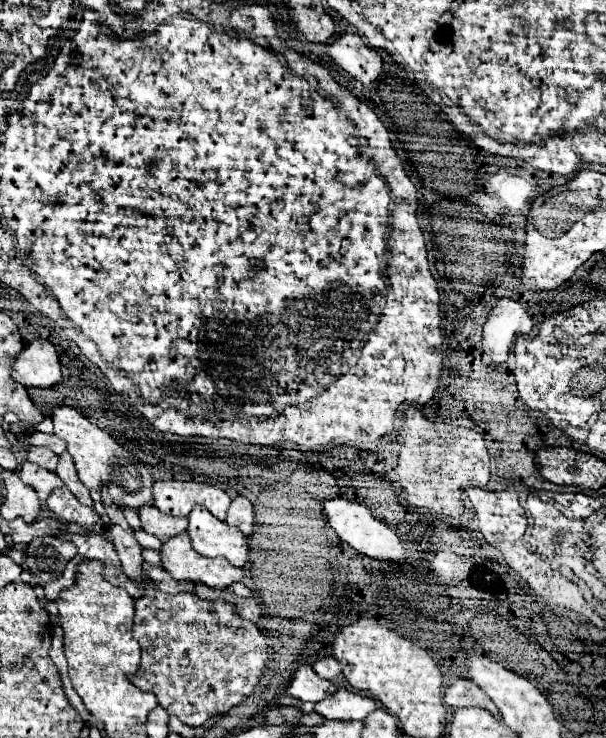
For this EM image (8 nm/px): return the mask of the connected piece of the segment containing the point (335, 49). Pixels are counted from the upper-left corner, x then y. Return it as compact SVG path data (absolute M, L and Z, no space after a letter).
M341 34L325 48L325 54L337 60L337 64L361 84L375 82L383 70L383 62L377 50L365 48L365 40L357 34Z

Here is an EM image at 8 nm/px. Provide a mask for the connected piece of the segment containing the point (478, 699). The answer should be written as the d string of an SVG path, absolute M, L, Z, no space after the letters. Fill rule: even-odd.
M457 680L445 690L445 704L451 708L467 708L467 706L483 706L487 708L497 720L501 720L501 714L497 706L491 702L491 698L471 680Z

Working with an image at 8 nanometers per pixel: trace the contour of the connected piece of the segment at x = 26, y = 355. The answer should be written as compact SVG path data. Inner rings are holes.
M49 340L29 342L15 358L11 376L31 388L49 388L61 380L61 364L55 346Z

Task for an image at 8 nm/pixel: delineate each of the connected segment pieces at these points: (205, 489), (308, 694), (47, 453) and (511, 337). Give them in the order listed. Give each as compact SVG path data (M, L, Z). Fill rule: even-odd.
M167 480L153 484L153 502L159 510L171 516L187 516L193 506L203 504L213 516L225 520L231 496L213 484Z
M299 666L295 670L295 674L291 676L289 686L287 686L287 694L289 696L305 700L305 702L319 702L321 698L327 698L335 690L337 688L331 682L319 678L311 670L311 666Z
M31 446L27 452L27 460L45 468L45 470L51 470L51 472L57 468L57 454L53 454L51 450L45 450L45 448Z
M503 298L497 302L495 310L489 310L489 318L483 326L483 346L485 354L497 364L509 358L509 352L519 336L529 334L533 328L529 314L521 302Z

